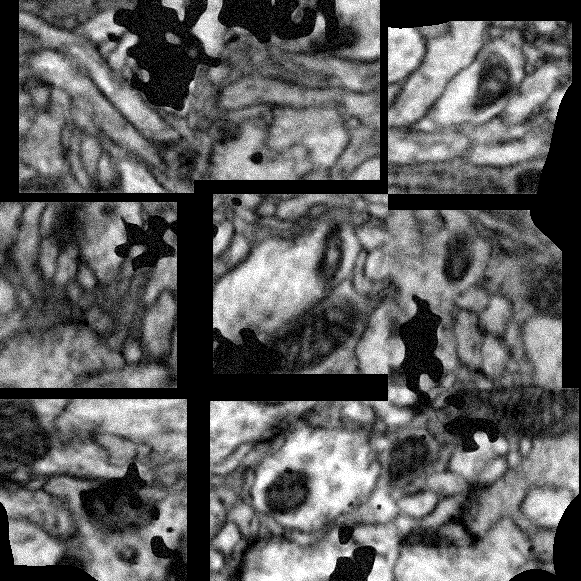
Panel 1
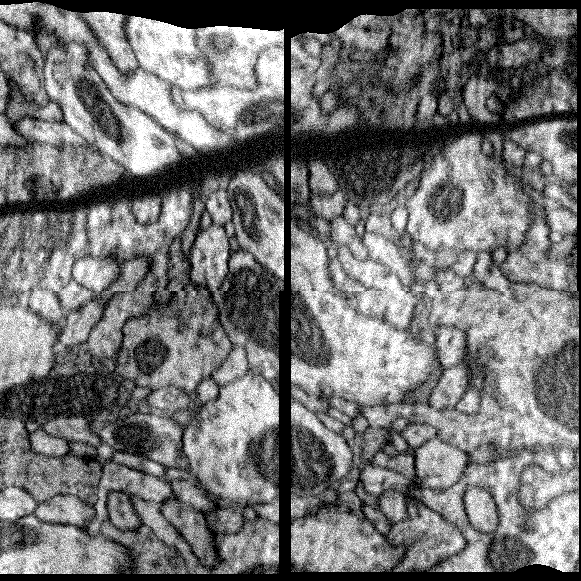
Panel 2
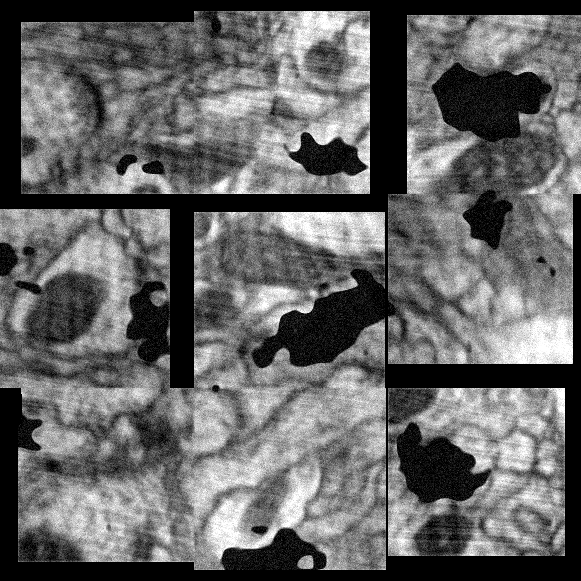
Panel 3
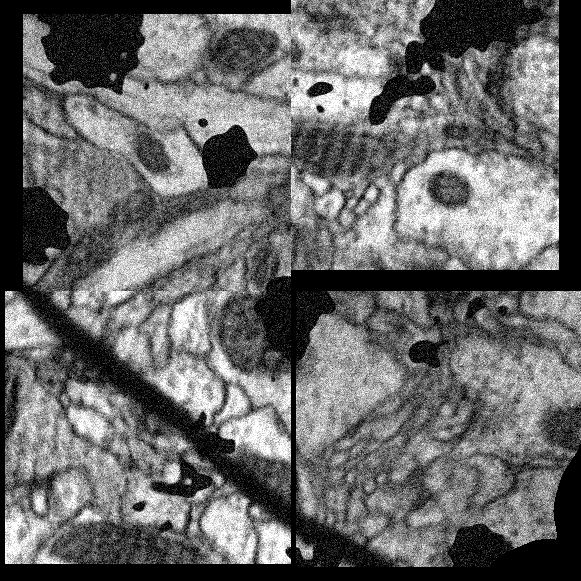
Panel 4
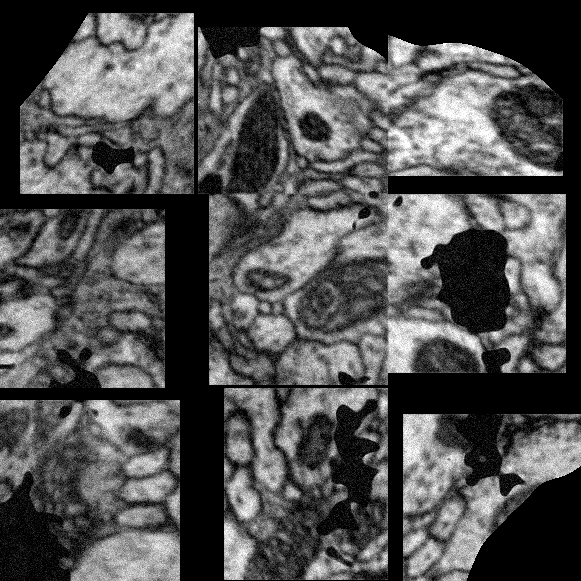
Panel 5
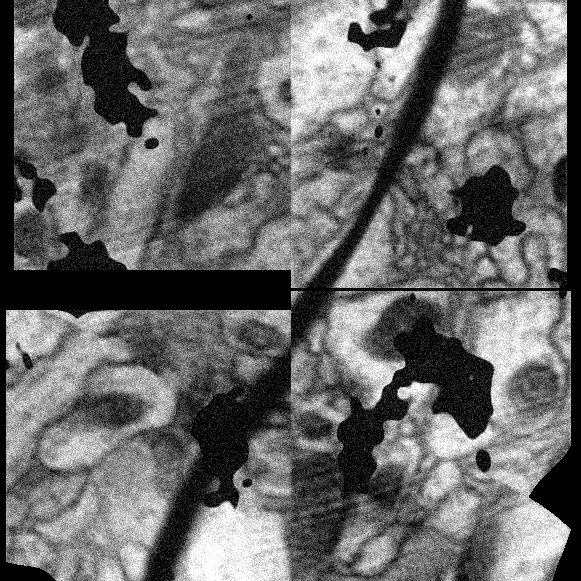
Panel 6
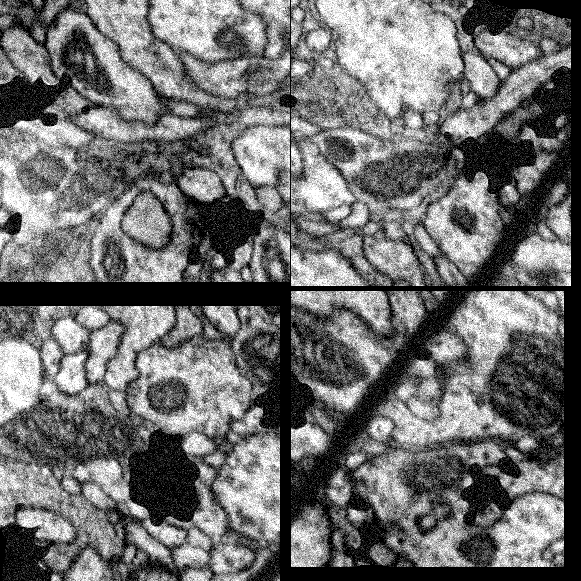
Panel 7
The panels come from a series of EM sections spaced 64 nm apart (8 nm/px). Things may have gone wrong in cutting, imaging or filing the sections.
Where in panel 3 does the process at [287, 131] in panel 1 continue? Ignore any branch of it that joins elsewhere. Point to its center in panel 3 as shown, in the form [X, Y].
[504, 32]

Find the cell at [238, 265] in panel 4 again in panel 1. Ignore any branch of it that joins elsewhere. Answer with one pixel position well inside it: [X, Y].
[369, 238]

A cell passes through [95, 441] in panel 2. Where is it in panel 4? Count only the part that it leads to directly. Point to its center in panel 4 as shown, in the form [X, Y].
[81, 392]

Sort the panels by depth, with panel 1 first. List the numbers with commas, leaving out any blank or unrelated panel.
1, 7, 5, 2, 3, 6, 4

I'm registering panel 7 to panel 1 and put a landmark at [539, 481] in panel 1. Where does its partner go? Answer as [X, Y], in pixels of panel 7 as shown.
[46, 500]

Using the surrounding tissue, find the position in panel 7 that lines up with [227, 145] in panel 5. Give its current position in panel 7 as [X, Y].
[382, 144]

